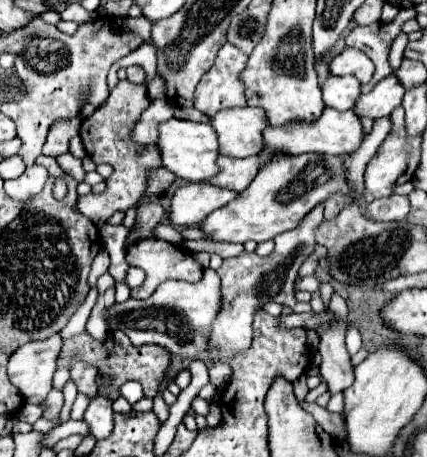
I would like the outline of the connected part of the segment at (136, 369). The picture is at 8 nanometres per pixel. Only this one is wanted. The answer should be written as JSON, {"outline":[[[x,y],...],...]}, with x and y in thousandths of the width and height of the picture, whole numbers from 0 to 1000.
{"outline":[[[201,724],[192,733],[159,742],[145,759],[136,799],[169,799],[173,790],[187,790],[187,786],[220,794],[239,821],[262,825],[262,851],[234,851],[230,860],[239,860],[239,864],[258,860],[258,869],[267,869],[267,873],[276,869],[276,847],[295,834],[323,834],[337,851],[337,864],[361,869],[370,856],[370,842],[375,842],[375,821],[384,821],[389,803],[398,799],[398,777],[393,777],[393,768],[379,768],[379,759],[365,759],[365,755],[314,759],[290,729],[272,729],[272,724],[267,729],[258,724],[244,751],[230,751]]]}

